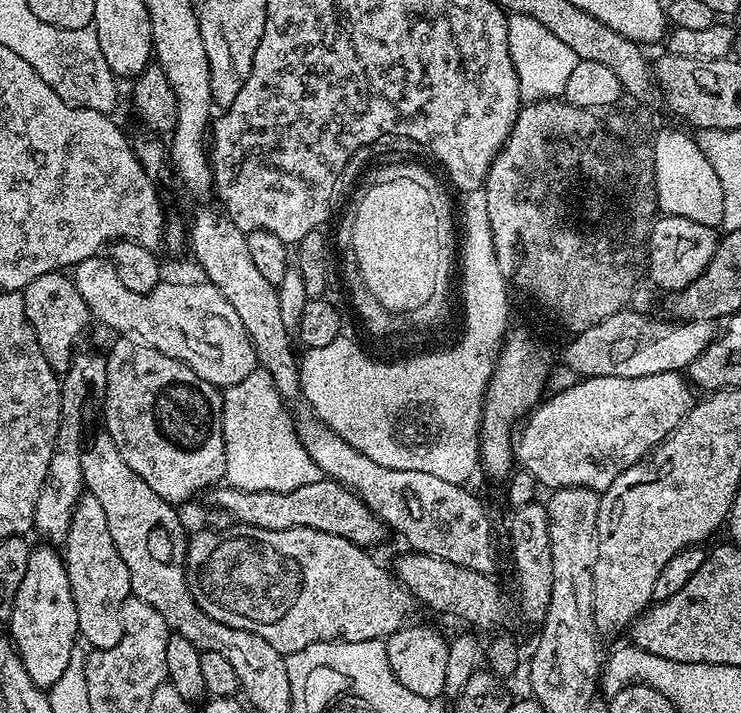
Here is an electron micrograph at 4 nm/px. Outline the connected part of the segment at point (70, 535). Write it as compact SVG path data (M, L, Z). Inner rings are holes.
M84 494L77 500L70 518L70 530L62 541L62 555L68 568L83 643L85 640L92 650L118 646L124 633L122 606L132 596L130 570L126 570L118 546L114 546L114 538L110 538L110 525L106 523L106 513L102 511L98 498Z

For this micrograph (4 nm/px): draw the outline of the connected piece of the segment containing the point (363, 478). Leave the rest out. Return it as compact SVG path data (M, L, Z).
M305 414L295 421L296 433L302 446L314 463L320 467L327 479L336 480L362 500L369 510L383 520L394 533L401 532L407 547L413 552L434 554L436 558L446 558L446 562L455 562L458 566L466 566L466 570L478 570L489 574L495 573L496 540L492 537L492 520L484 509L484 504L462 484L445 482L442 478L434 478L434 474L422 474L422 470L394 470L386 466L378 466L378 462L366 458L350 442L346 442L334 430L330 430L317 416Z

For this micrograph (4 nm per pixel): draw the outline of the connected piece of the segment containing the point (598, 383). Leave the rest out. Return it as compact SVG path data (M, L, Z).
M678 372L646 374L644 378L580 378L570 390L551 393L528 413L514 440L515 459L523 471L535 478L537 485L545 484L548 490L589 488L603 494L622 470L630 470L630 466L645 459L690 414L694 403L692 392L693 385Z

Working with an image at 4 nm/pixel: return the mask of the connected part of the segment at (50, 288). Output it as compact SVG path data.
M63 271L42 274L22 289L22 295L26 318L34 330L34 338L38 338L42 354L46 354L46 362L50 362L50 366L58 374L67 372L78 348L76 343L79 342L80 335L87 330L88 320L90 321L88 307L82 294L78 294L75 279Z

